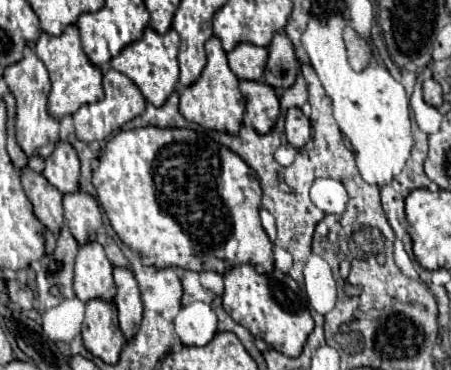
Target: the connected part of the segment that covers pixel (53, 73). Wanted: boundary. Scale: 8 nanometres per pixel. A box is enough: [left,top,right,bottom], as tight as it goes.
[35,25,103,119]

